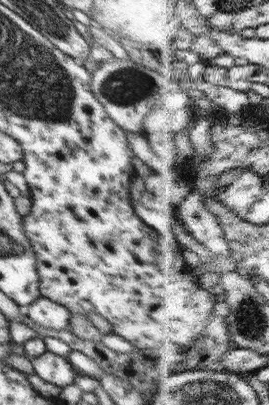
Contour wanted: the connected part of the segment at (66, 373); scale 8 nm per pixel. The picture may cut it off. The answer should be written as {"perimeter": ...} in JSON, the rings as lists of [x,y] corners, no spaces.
{"perimeter":[[[50,351],[31,358],[31,362],[37,376],[61,388],[75,382],[78,376],[67,357],[62,357]]]}

